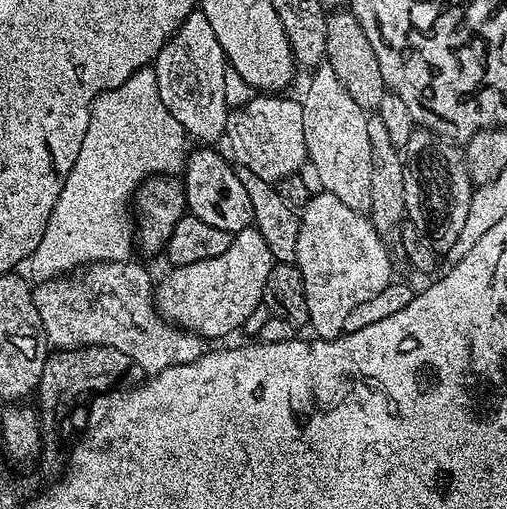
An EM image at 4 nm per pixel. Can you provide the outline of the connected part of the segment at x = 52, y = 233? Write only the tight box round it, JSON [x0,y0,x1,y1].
[30,66,186,281]

